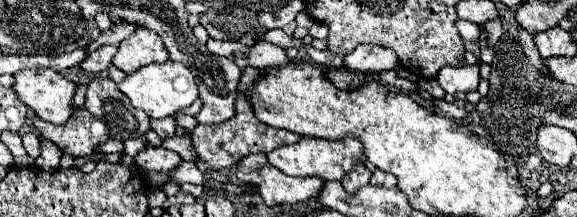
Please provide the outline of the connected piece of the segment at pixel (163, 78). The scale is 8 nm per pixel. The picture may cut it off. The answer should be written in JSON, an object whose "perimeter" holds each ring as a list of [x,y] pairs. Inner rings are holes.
{"perimeter":[[[166,60],[162,64],[154,62],[154,64],[140,68],[138,72],[130,74],[124,82],[120,82],[118,88],[132,100],[134,108],[144,110],[150,118],[174,116],[198,98],[198,86],[196,86],[190,70],[184,64],[172,62],[172,60]]]}

